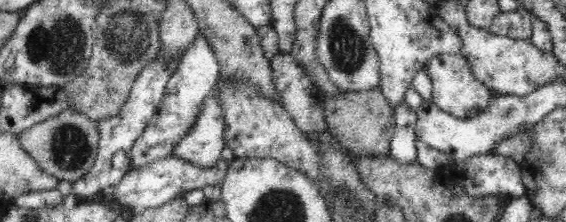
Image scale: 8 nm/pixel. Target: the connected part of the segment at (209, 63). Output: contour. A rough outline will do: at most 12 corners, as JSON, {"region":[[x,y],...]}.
{"region":[[201,30],[133,144],[130,170],[173,157],[220,65]]}

